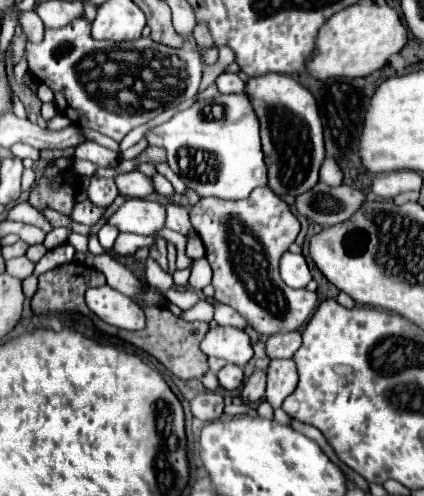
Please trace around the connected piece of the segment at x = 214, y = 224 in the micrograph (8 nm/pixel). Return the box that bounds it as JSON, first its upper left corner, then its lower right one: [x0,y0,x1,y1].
[189,188,319,336]

